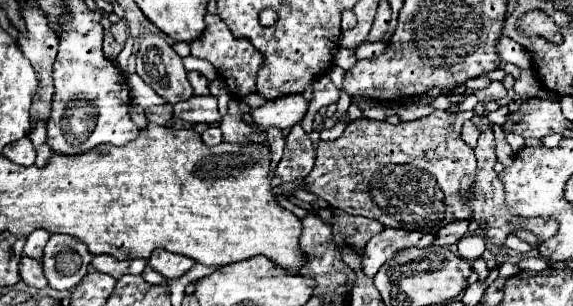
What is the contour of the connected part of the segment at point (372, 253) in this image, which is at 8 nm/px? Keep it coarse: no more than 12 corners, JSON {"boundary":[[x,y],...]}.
{"boundary":[[385,228],[367,242],[363,270],[375,276],[395,252],[429,248],[435,234]]}

